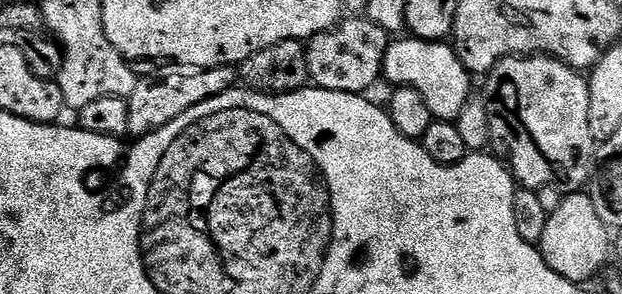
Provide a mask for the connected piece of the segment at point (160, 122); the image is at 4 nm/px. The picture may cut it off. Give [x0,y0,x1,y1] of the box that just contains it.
[128,66,239,138]

